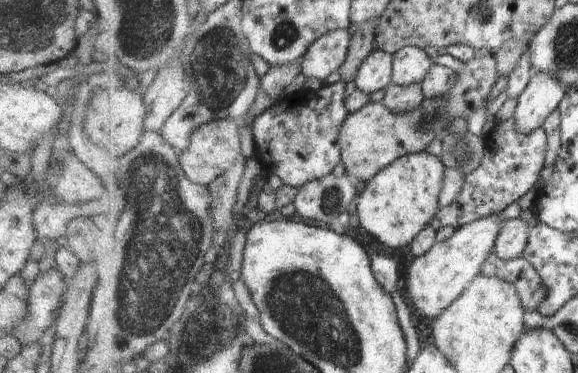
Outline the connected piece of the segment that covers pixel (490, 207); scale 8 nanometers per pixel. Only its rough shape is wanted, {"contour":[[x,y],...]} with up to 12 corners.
{"contour":[[489,124],[482,164],[431,222],[459,229],[499,215],[538,184],[543,127]]}

